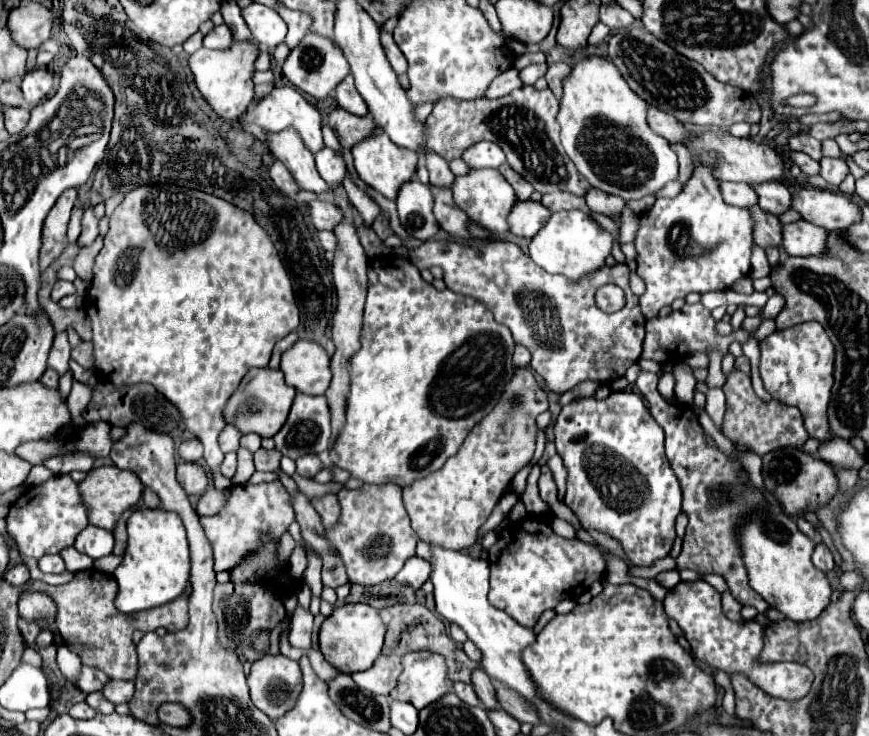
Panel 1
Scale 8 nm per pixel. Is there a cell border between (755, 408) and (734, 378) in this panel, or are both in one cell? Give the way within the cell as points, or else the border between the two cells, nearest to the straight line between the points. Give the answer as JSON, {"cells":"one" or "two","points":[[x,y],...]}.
{"cells":"one","points":[[755,405],[746,396]]}

